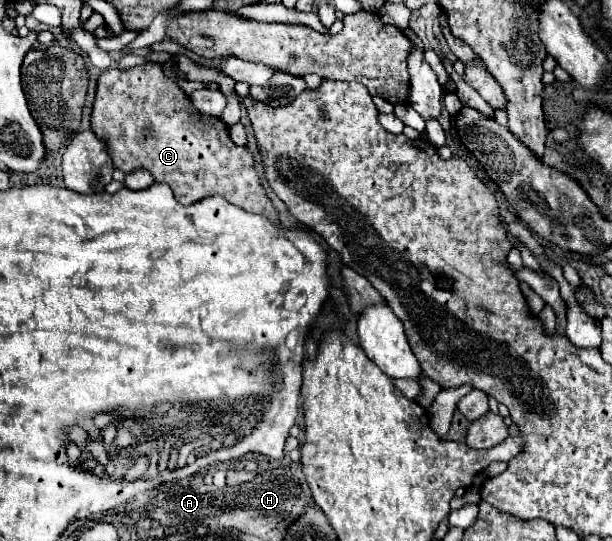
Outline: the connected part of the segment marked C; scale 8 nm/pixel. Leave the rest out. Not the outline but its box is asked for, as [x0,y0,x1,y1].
[91,60,277,222]

